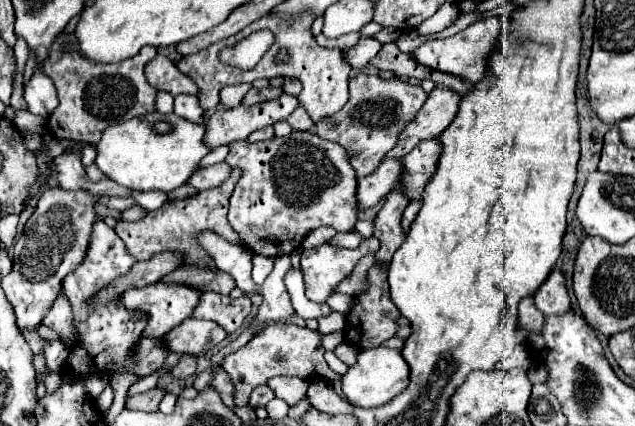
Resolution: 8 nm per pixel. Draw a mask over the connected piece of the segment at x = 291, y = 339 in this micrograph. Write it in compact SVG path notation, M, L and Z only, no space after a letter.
M271 322L267 324L249 344L239 348L235 354L223 360L223 370L231 376L235 384L235 404L245 406L249 402L251 390L273 376L297 376L309 380L329 380L335 382L341 376L335 374L325 358L325 348L321 346L321 334L317 330L301 328L291 322Z

